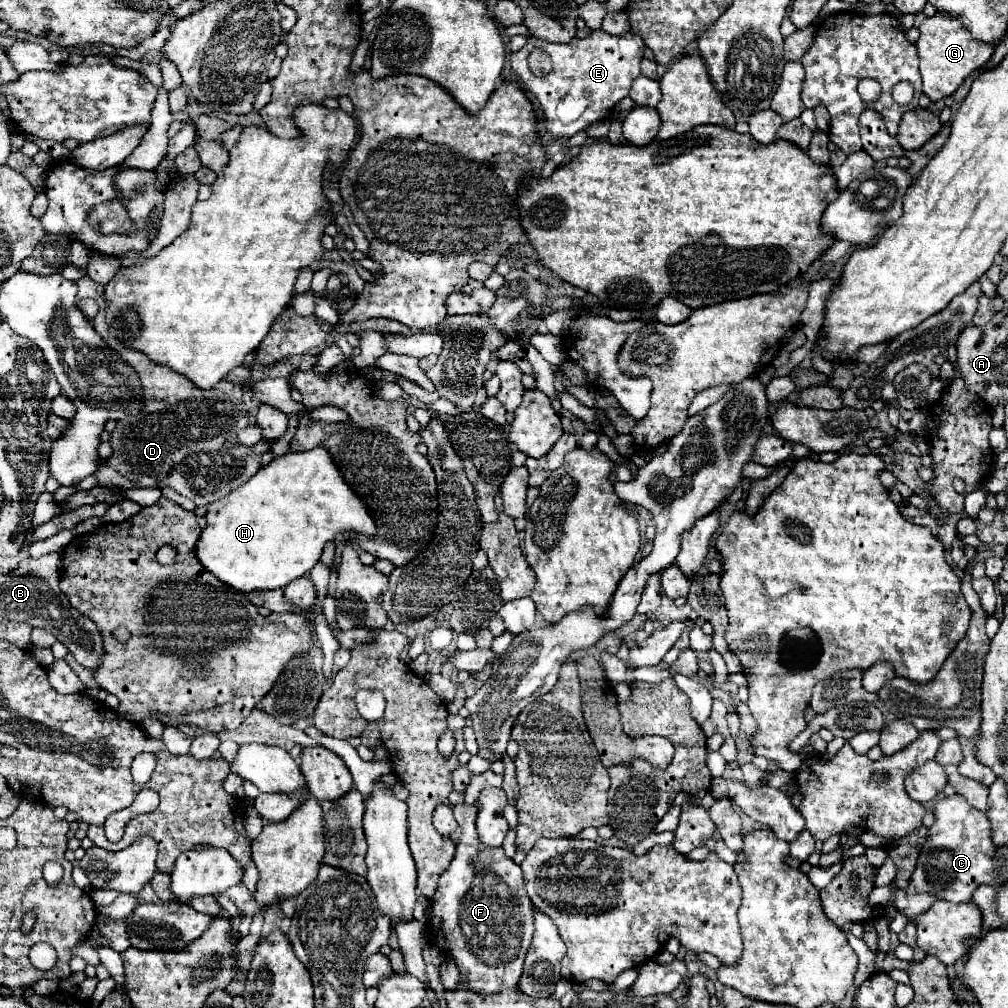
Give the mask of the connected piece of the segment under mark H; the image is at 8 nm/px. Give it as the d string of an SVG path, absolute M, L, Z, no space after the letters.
M313 448L309 452L285 454L263 466L249 482L229 492L229 496L213 502L205 514L205 528L197 540L195 556L203 568L223 584L237 592L255 590L277 590L293 582L295 578L307 576L309 570L319 562L323 546L335 538L337 532L363 532L373 534L377 528L369 516L361 498L347 486L339 468L333 464L325 448Z

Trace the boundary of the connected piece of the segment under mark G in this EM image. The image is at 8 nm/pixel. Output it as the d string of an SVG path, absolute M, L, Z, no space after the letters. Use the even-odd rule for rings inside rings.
M937 12L931 18L925 18L925 22L919 26L919 30L921 30L921 38L917 40L917 52L919 52L919 60L921 60L923 92L933 102L951 96L963 84L963 80L967 76L971 76L975 70L985 68L995 50L993 44L973 40L969 36L969 30L965 30L957 18L943 14L943 12Z

